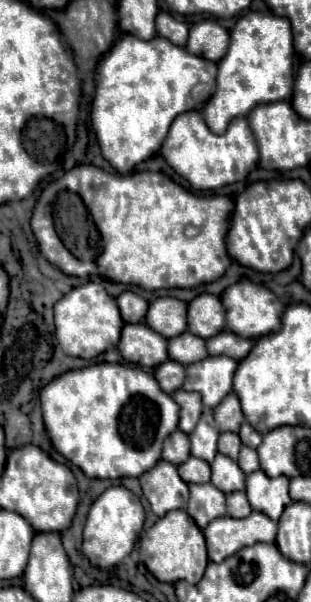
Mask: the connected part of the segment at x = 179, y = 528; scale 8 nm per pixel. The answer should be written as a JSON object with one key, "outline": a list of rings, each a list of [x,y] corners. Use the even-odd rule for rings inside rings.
{"outline":[[[184,509],[170,511],[162,519],[158,519],[152,529],[146,531],[146,567],[158,581],[166,583],[176,583],[180,579],[196,585],[204,569],[208,565],[208,555],[206,555],[206,543],[200,527],[192,523],[192,517]]]}

